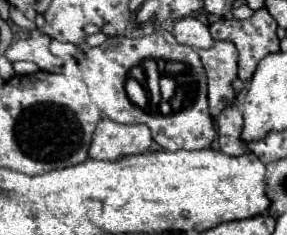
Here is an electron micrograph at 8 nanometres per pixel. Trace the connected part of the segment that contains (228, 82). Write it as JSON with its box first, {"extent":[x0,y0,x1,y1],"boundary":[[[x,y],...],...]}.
{"extent":[198,41,238,117],"boundary":[[[216,41],[210,49],[200,49],[198,55],[208,75],[208,111],[218,117],[236,97],[232,81],[238,77],[238,53],[230,41]]]}

